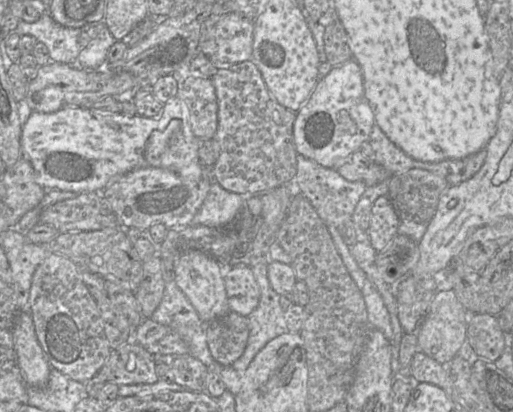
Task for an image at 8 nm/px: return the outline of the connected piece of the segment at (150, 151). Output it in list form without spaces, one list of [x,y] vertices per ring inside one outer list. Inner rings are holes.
[[[176,96],[162,105],[161,113],[153,118],[135,115],[125,115],[122,113],[106,112],[87,107],[63,107],[53,113],[41,113],[33,111],[26,123],[22,126],[20,145],[22,156],[32,166],[35,174],[35,182],[45,191],[58,189],[74,192],[76,194],[84,192],[102,192],[107,186],[117,181],[122,175],[139,168],[158,167],[178,173],[186,178],[201,178],[204,176],[206,168],[202,165],[198,155],[198,137],[191,129],[189,113],[184,103]]]

